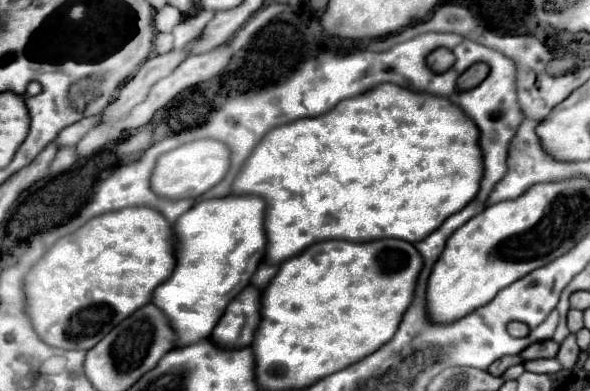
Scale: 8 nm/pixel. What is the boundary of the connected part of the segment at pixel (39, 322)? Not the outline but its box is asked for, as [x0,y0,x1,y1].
[23,206,173,350]

